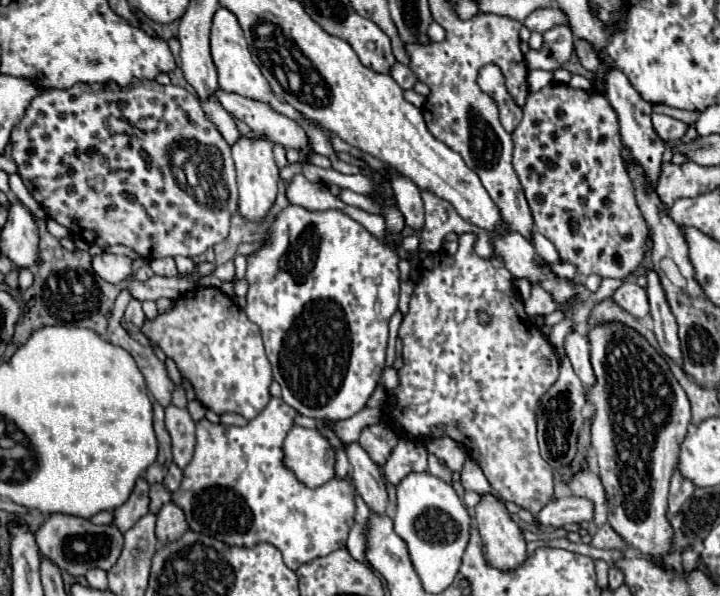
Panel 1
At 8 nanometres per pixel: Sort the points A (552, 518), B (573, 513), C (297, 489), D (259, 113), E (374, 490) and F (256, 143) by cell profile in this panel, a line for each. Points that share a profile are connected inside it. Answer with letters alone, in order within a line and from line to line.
A B
C
D
E
F

